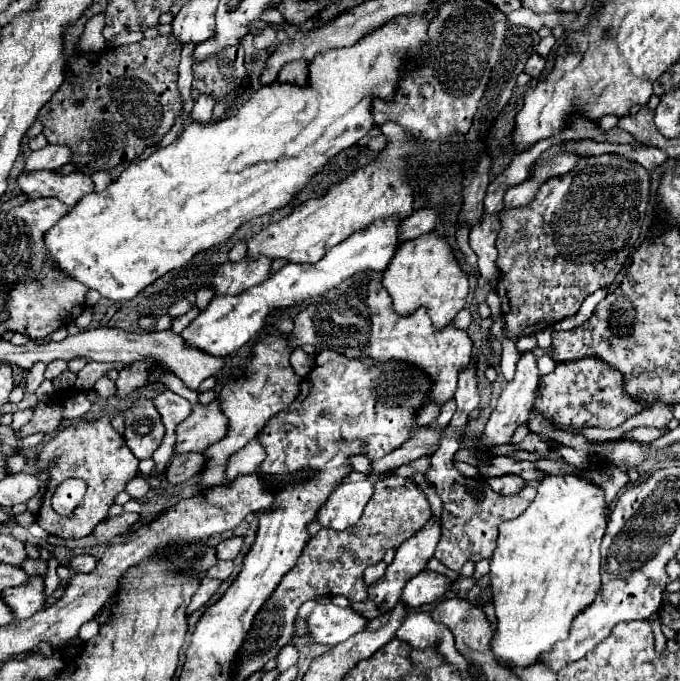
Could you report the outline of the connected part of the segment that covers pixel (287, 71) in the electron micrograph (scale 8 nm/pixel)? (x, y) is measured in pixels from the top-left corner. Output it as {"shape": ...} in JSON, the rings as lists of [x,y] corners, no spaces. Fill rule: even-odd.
{"shape":[[[293,61],[293,63],[287,63],[283,65],[281,73],[279,73],[279,81],[285,81],[285,83],[295,83],[295,85],[303,85],[307,83],[307,61]]]}

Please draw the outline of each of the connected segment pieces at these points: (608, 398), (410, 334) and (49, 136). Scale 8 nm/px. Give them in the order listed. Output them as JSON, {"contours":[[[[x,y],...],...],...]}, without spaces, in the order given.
{"contours":[[[[585,357],[577,361],[557,363],[555,371],[543,375],[537,387],[537,399],[533,409],[549,419],[555,427],[563,431],[577,431],[583,427],[621,427],[629,417],[643,411],[643,405],[635,401],[623,389],[623,375],[611,365],[599,361],[597,357]]],[[[367,271],[351,281],[343,281],[339,289],[315,299],[295,315],[293,337],[295,345],[315,345],[317,351],[335,349],[347,357],[367,355],[377,363],[387,359],[409,361],[433,377],[433,395],[431,403],[443,405],[455,395],[457,377],[465,365],[471,361],[473,341],[467,331],[457,329],[453,323],[443,329],[435,329],[427,309],[419,309],[409,317],[401,317],[391,309],[391,297],[381,285],[383,273]]],[[[171,35],[143,39],[123,47],[105,47],[101,51],[81,51],[77,43],[79,37],[73,39],[71,49],[65,49],[69,55],[65,81],[57,89],[55,97],[39,111],[37,119],[43,125],[45,139],[51,145],[67,145],[71,149],[71,163],[77,167],[77,171],[91,177],[97,171],[109,171],[121,163],[135,161],[147,147],[157,145],[173,127],[175,117],[183,109],[181,93],[177,89],[181,45]]]]}

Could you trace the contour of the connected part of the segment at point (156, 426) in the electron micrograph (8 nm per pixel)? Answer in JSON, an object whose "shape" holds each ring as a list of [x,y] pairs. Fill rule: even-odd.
{"shape":[[[151,399],[135,401],[135,405],[125,411],[123,437],[127,441],[127,447],[137,459],[151,459],[163,435],[165,435],[165,427]]]}

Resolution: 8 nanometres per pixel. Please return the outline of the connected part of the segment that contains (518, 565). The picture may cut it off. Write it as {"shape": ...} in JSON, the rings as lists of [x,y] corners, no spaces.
{"shape":[[[547,475],[541,479],[535,501],[527,511],[511,521],[499,525],[497,549],[491,559],[491,585],[495,597],[497,630],[491,641],[493,655],[503,665],[533,665],[541,653],[549,651],[557,641],[569,635],[571,621],[579,615],[599,593],[599,545],[607,527],[607,501],[599,485],[575,475]]]}

